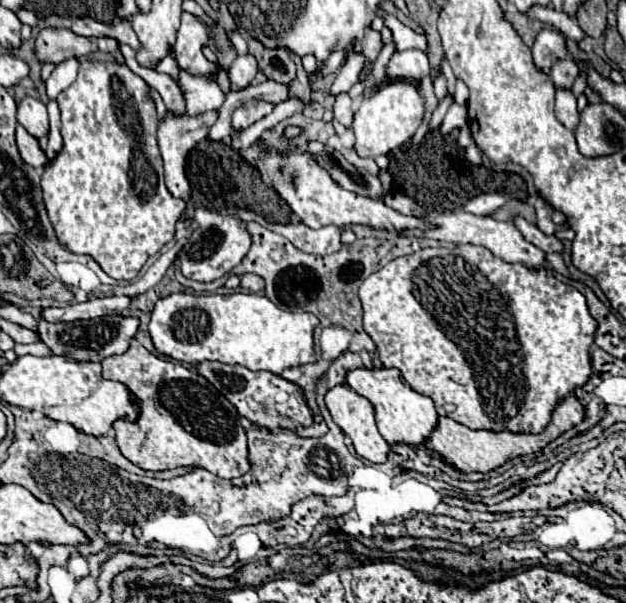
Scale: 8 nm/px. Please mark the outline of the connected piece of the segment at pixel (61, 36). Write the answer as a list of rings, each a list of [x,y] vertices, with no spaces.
[[[43,29],[35,37],[35,57],[39,63],[63,63],[69,57],[81,57],[89,55],[93,51],[107,51],[111,53],[119,63],[123,63],[123,55],[117,49],[117,41],[103,37],[99,39],[89,39],[89,37],[77,37],[69,29]]]

